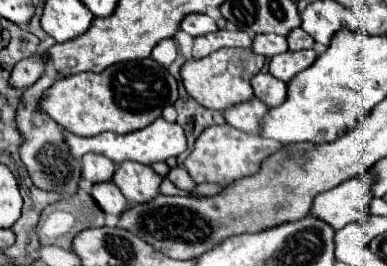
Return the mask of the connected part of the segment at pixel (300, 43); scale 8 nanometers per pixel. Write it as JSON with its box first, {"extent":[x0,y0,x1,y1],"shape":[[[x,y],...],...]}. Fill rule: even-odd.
{"extent":[287,29,315,51],"shape":[[[293,29],[289,35],[287,35],[287,43],[289,43],[289,51],[301,51],[301,49],[313,49],[315,41],[301,29]]]}

